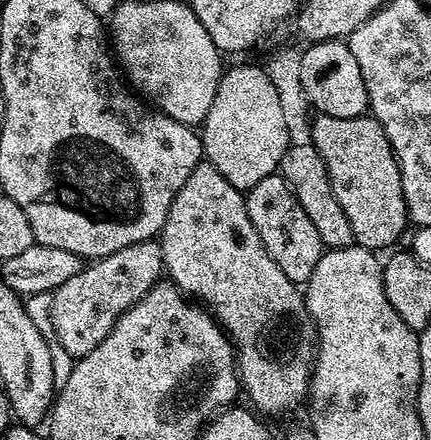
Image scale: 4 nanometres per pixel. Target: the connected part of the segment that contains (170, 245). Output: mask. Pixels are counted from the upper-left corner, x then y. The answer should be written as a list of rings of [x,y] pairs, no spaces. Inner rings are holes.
[[[199,162],[168,208],[160,245],[162,264],[168,278],[170,274],[169,281],[183,294],[193,296],[209,307],[213,317],[232,339],[241,389],[259,406],[257,409],[270,412],[290,410],[301,398],[303,401],[310,389],[310,375],[316,357],[316,327],[306,311],[303,291],[288,280],[284,272],[280,272],[276,260],[268,256],[260,232],[252,228],[243,191],[228,184],[228,180],[224,180],[224,176],[220,176],[218,169],[209,162]]]

